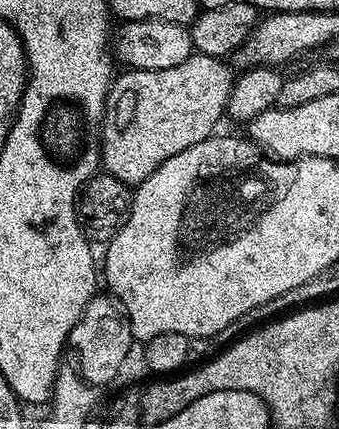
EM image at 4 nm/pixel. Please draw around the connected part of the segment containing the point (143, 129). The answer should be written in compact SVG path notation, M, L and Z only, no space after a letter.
M193 52L186 63L178 63L178 67L162 67L158 71L129 68L113 80L108 98L104 100L104 124L100 131L100 159L102 169L107 176L118 179L130 187L140 185L166 159L174 159L178 151L186 151L186 147L194 147L194 143L202 143L207 137L217 132L216 124L225 120L228 112L228 101L232 98L234 69L227 60Z

